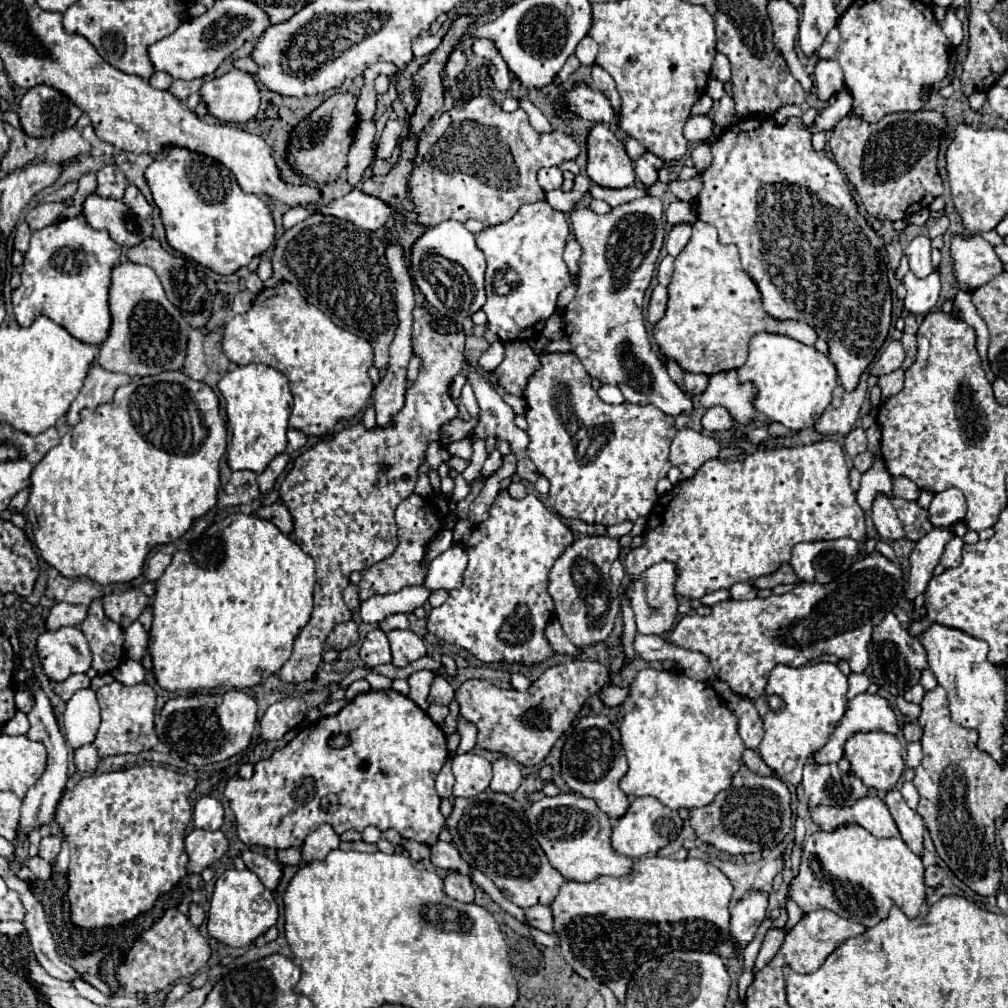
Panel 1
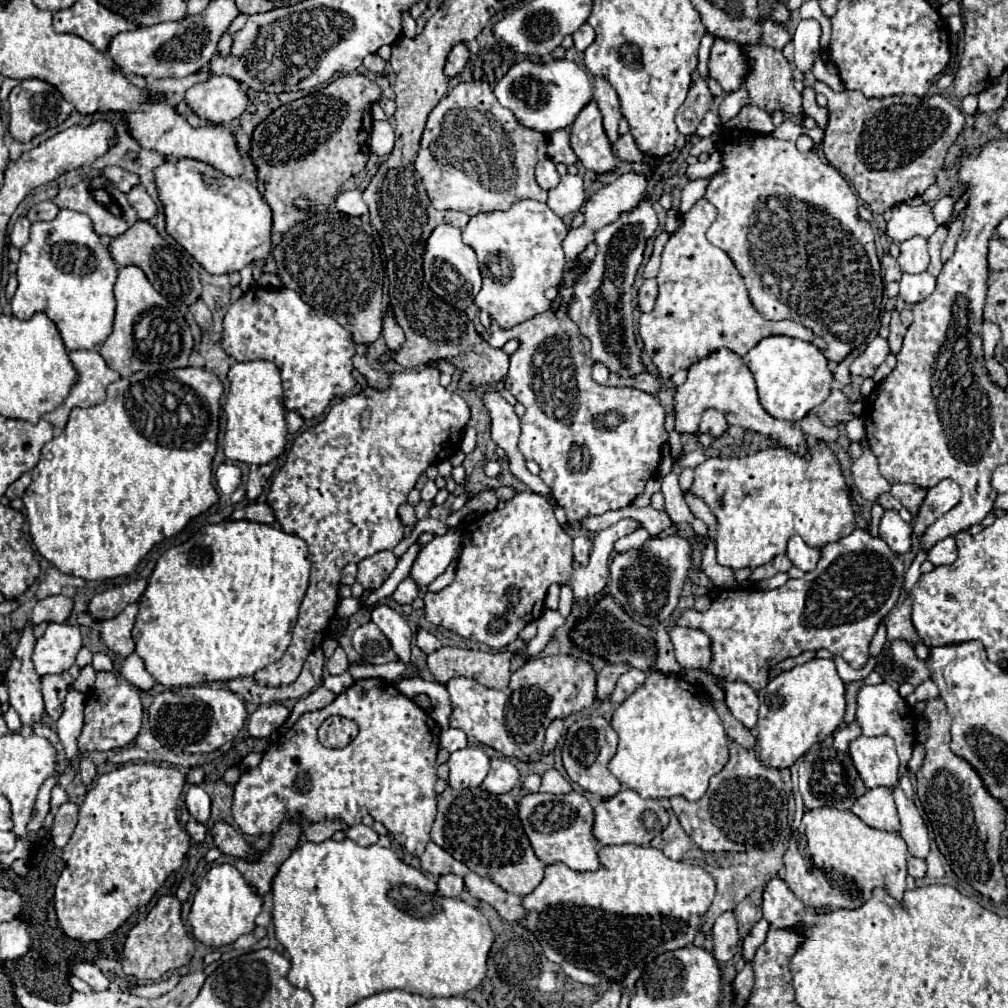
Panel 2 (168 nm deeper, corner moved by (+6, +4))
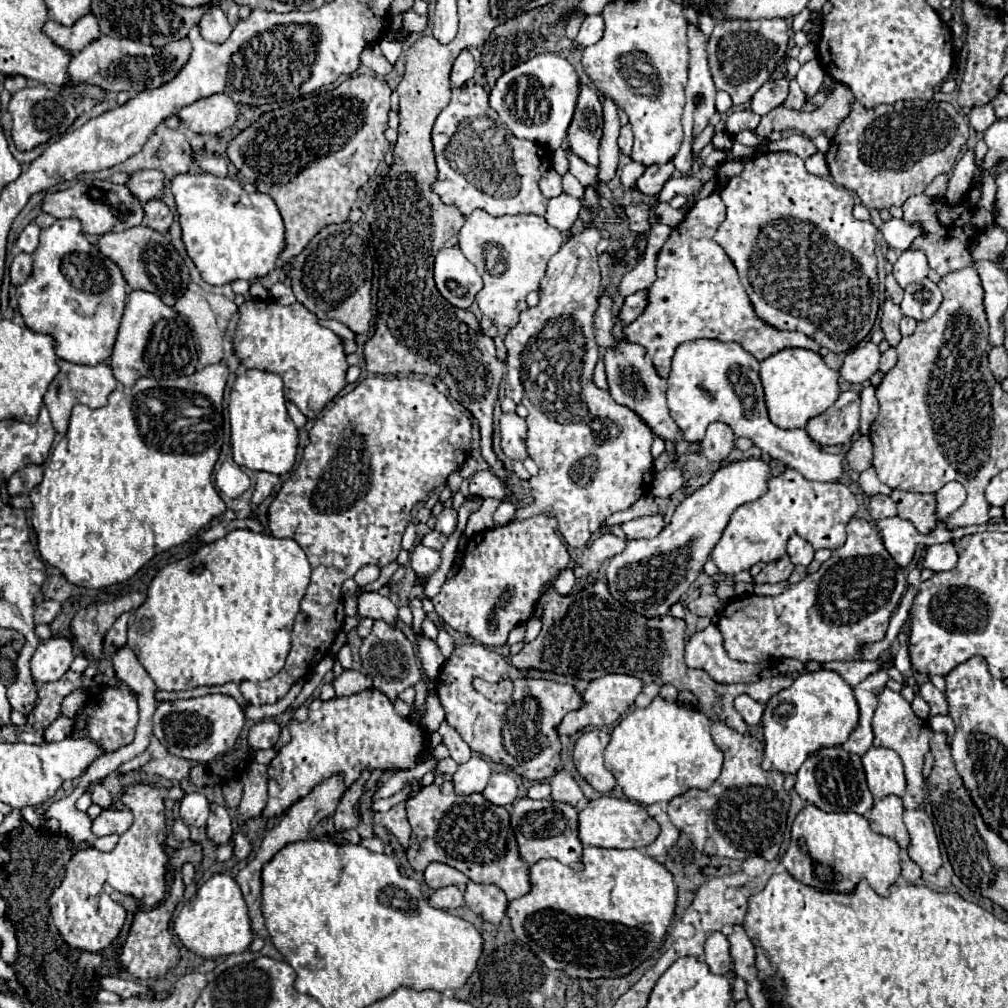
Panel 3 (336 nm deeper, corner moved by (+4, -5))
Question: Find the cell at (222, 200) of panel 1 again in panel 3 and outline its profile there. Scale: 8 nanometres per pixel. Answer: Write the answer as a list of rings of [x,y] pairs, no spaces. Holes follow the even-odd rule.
[[[207,172],[199,174],[177,174],[177,178],[171,180],[171,192],[175,196],[177,212],[179,212],[179,224],[183,230],[183,244],[187,248],[189,258],[199,268],[203,280],[213,286],[231,284],[239,278],[253,280],[269,274],[275,268],[277,256],[285,246],[285,228],[281,214],[273,202],[271,196],[261,192],[245,192],[245,188],[239,184],[239,180],[231,178],[217,178]]]

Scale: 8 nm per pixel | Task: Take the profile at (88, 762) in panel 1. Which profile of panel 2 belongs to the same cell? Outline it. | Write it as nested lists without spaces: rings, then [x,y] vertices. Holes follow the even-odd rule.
[[[81,759],[81,763],[79,763],[79,775],[81,775],[81,781],[85,785],[91,785],[93,779],[97,777],[97,769],[95,769],[95,765],[89,759]]]

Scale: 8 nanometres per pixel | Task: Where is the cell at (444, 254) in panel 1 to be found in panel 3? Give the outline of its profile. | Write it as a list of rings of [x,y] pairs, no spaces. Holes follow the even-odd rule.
[[[459,246],[439,250],[435,258],[435,284],[441,296],[461,310],[467,310],[475,302],[483,286],[481,276],[461,254]]]

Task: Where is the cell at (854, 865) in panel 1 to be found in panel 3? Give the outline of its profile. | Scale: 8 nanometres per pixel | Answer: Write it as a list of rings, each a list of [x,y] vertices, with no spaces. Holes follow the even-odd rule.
[[[815,806],[803,808],[791,830],[791,844],[781,864],[787,872],[805,886],[815,886],[825,892],[849,894],[857,882],[867,880],[879,896],[889,896],[889,886],[901,876],[901,848],[895,840],[875,834],[869,822],[855,812],[823,812]]]

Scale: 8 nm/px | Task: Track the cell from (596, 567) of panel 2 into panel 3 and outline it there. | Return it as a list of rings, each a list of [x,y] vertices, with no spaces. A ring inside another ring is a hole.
[[[643,516],[643,518],[635,518],[631,522],[625,522],[623,532],[627,534],[627,540],[655,538],[663,530],[663,526],[665,526],[663,516]]]

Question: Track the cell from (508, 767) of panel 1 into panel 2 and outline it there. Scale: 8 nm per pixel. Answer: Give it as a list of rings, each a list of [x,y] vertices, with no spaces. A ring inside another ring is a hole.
[[[493,759],[491,769],[489,769],[485,781],[481,783],[481,787],[489,793],[495,793],[495,795],[497,793],[509,793],[515,787],[517,779],[519,779],[519,771],[511,761]]]

